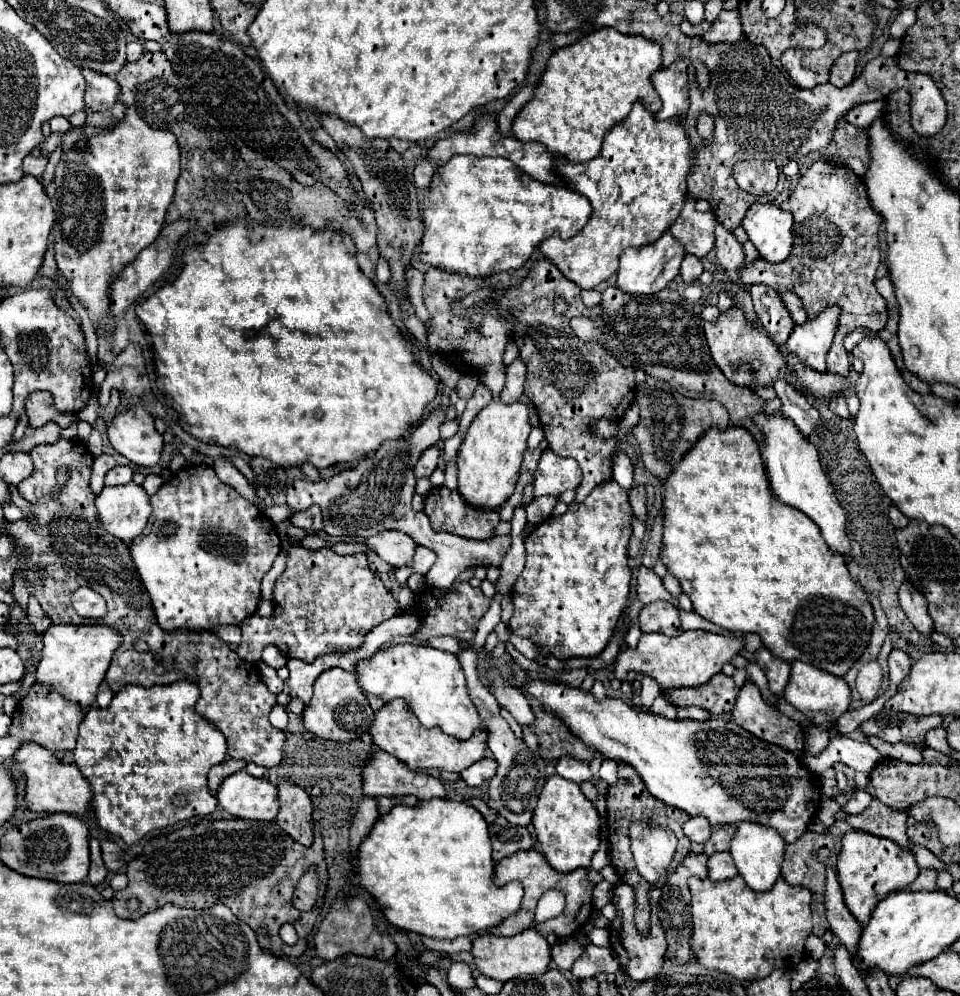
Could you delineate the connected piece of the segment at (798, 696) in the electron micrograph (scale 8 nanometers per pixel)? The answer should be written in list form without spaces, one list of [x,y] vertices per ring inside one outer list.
[[[804,662],[792,664],[792,676],[788,688],[784,690],[784,698],[788,704],[800,710],[812,724],[834,724],[850,708],[850,688],[844,678],[828,676],[828,672],[820,672],[818,668],[812,668]]]

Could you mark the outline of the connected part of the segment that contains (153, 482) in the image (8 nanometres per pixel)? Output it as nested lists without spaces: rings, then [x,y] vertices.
[[[148,474],[142,486],[144,486],[144,490],[152,496],[152,494],[156,494],[156,492],[158,492],[158,488],[162,486],[162,482],[164,482],[164,480],[162,480],[158,474]]]

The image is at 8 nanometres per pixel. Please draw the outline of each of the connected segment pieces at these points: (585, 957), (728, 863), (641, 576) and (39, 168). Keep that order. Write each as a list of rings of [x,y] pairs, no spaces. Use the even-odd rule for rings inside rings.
[[[586,944],[580,958],[576,958],[572,966],[574,980],[584,980],[590,976],[596,976],[598,972],[618,972],[620,962],[616,960],[616,954],[608,948],[598,948],[594,944]]]
[[[728,852],[712,854],[708,858],[708,868],[710,868],[710,876],[708,876],[710,880],[730,880],[730,878],[738,876],[734,860]]]
[[[644,566],[638,568],[638,586],[636,586],[636,592],[638,592],[638,598],[642,600],[642,604],[654,602],[654,600],[668,600],[670,604],[674,604],[680,610],[678,600],[664,588],[662,580],[658,578],[658,574],[654,570],[644,568]]]
[[[28,154],[24,158],[24,172],[40,178],[44,168],[46,168],[46,164],[48,164],[48,156],[32,156],[32,154]]]

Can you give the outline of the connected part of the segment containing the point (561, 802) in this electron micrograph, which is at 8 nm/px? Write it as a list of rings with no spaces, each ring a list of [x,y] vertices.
[[[552,776],[542,788],[532,824],[542,844],[542,854],[556,872],[590,868],[592,856],[598,852],[600,844],[600,816],[592,802],[582,794],[578,784],[560,776]]]

